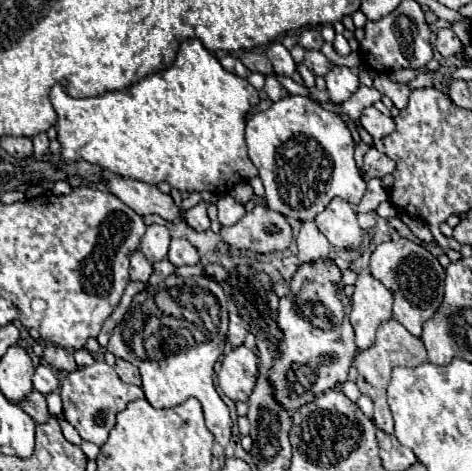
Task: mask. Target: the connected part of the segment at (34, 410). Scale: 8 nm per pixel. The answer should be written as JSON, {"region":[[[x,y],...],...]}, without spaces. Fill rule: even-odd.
{"region":[[[32,392],[26,400],[22,400],[20,402],[20,408],[26,412],[26,414],[30,414],[38,424],[44,424],[44,422],[48,422],[50,420],[50,412],[48,412],[48,408],[46,408],[46,396],[44,394],[40,394],[40,392]]]}

